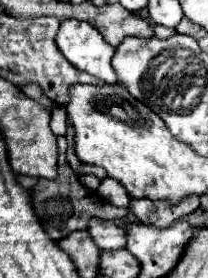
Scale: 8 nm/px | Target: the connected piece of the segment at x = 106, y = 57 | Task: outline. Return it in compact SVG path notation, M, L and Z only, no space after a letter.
M63 20L55 36L55 44L75 68L103 82L117 82L111 68L115 48L109 46L91 24L79 20Z

